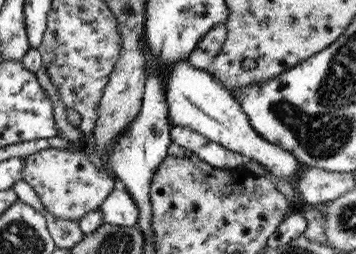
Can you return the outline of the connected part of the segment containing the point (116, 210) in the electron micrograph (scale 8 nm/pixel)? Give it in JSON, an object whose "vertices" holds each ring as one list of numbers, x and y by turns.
{"vertices":[[119,184,105,198,98,210,102,213,104,223,109,225,135,226,139,217,139,210,134,199]]}

